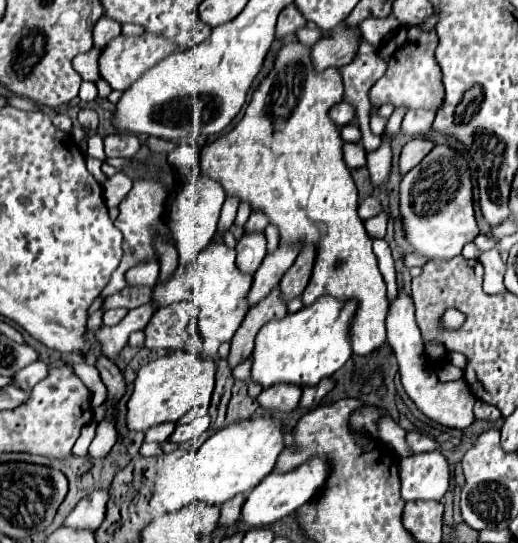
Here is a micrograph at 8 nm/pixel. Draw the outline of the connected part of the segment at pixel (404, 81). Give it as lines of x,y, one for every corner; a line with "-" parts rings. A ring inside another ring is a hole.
422,25
414,27
400,27
398,33
382,47
382,49
394,49
390,57
384,57
388,63
386,73
372,85
368,97
372,105
384,105
390,103
396,109
406,107
410,109
430,109
438,111
444,103
444,85
440,81
440,65
434,55
438,45
436,31
426,31

